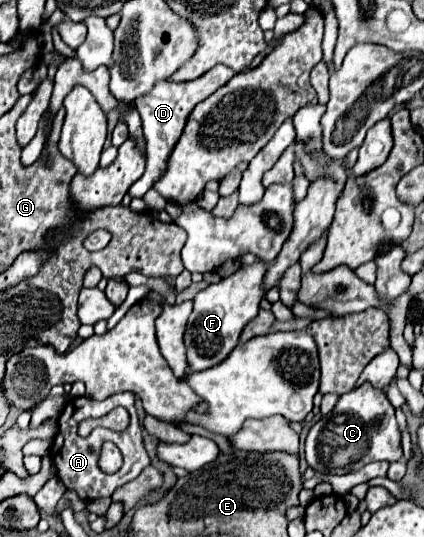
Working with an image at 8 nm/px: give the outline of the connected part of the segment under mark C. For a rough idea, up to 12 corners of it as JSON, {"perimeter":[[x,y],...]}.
{"perimeter":[[369,382],[305,440],[321,474],[401,458],[395,408]]}

